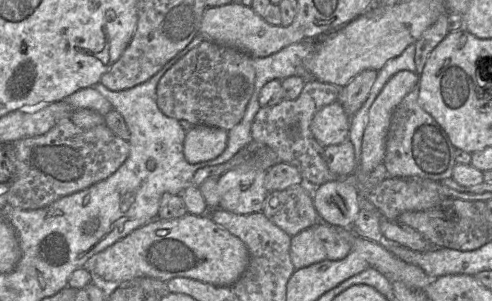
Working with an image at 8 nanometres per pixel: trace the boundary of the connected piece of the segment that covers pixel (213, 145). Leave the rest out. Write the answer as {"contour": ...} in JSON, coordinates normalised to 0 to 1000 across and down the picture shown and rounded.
{"contour":[[[394,419],[378,439],[372,512],[386,545],[437,528],[461,485],[463,435],[427,422]]]}

